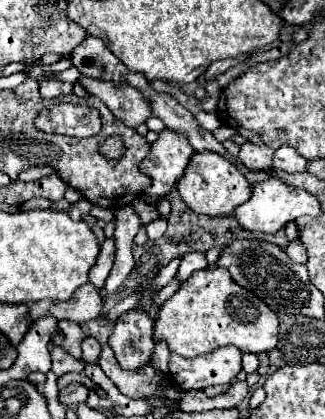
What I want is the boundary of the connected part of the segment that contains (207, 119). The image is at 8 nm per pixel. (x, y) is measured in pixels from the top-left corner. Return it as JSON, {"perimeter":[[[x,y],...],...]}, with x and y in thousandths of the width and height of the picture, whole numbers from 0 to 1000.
{"perimeter":[[[615,267],[600,277],[600,286],[612,291],[628,308],[652,315],[668,310],[680,301],[680,289],[668,286],[668,277],[649,267],[649,272],[631,272],[631,267]]]}

